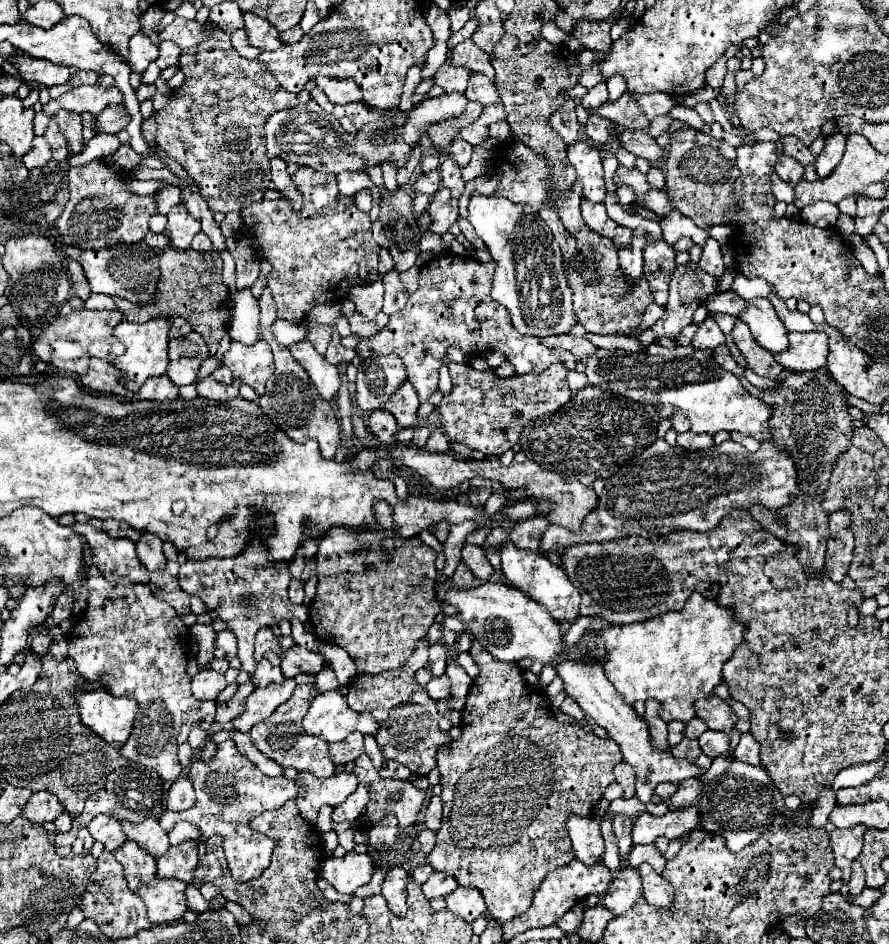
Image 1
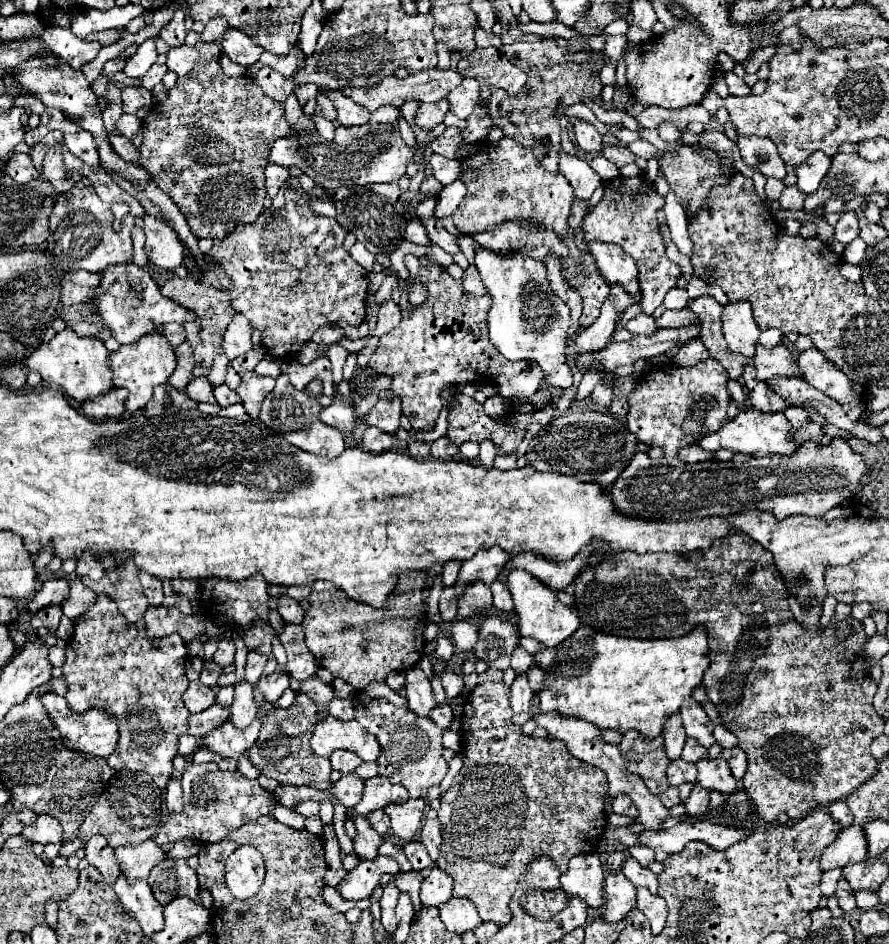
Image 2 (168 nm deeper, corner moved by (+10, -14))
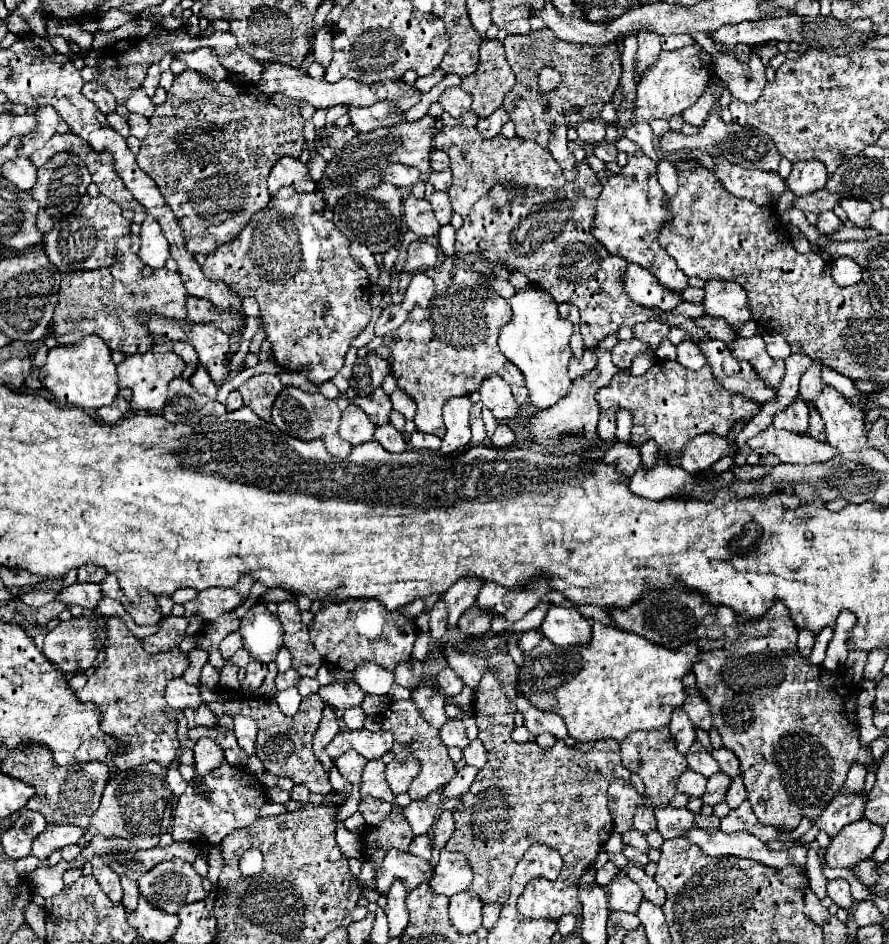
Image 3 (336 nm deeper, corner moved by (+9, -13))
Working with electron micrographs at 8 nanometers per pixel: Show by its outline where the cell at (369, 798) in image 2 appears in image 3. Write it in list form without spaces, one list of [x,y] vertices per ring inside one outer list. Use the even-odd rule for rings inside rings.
[[[415,757],[393,759],[387,765],[387,771],[385,771],[387,773],[387,781],[389,781],[391,789],[393,789],[393,795],[405,793],[419,771],[421,771],[421,761],[417,761]]]

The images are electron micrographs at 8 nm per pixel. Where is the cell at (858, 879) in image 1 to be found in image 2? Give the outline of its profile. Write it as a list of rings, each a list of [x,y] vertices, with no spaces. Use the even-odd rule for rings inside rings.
[[[840,878],[840,880],[838,880],[836,898],[838,898],[838,904],[840,904],[840,908],[842,908],[844,912],[852,912],[852,910],[856,910],[854,892],[852,892],[852,888],[848,886],[848,880],[846,880],[846,878]]]

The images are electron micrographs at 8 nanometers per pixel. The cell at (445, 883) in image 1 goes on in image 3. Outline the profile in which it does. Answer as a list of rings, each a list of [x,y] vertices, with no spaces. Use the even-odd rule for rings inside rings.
[[[441,849],[439,863],[435,867],[435,875],[431,879],[431,889],[437,895],[453,897],[461,891],[465,891],[473,881],[473,871],[469,867],[469,861],[463,853]]]

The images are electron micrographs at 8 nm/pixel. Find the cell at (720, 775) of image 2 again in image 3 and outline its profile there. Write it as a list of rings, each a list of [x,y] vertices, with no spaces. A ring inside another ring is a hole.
[[[737,777],[737,779],[733,779],[733,785],[729,787],[729,793],[727,793],[725,801],[731,809],[737,809],[745,799],[747,799],[747,789],[745,789],[741,777]]]

